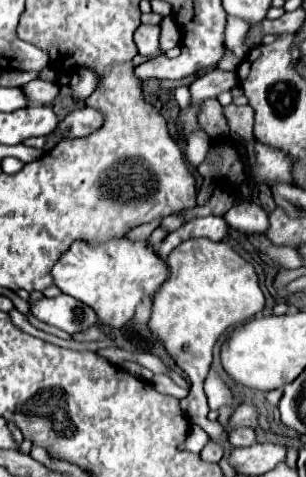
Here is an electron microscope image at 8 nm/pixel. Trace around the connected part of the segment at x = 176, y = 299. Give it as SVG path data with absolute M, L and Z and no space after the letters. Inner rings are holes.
M189 239L181 243L165 263L169 267L169 277L153 297L147 327L151 335L163 343L177 367L187 373L191 389L203 391L217 337L231 325L259 313L265 305L265 297L259 289L255 269L227 243Z

